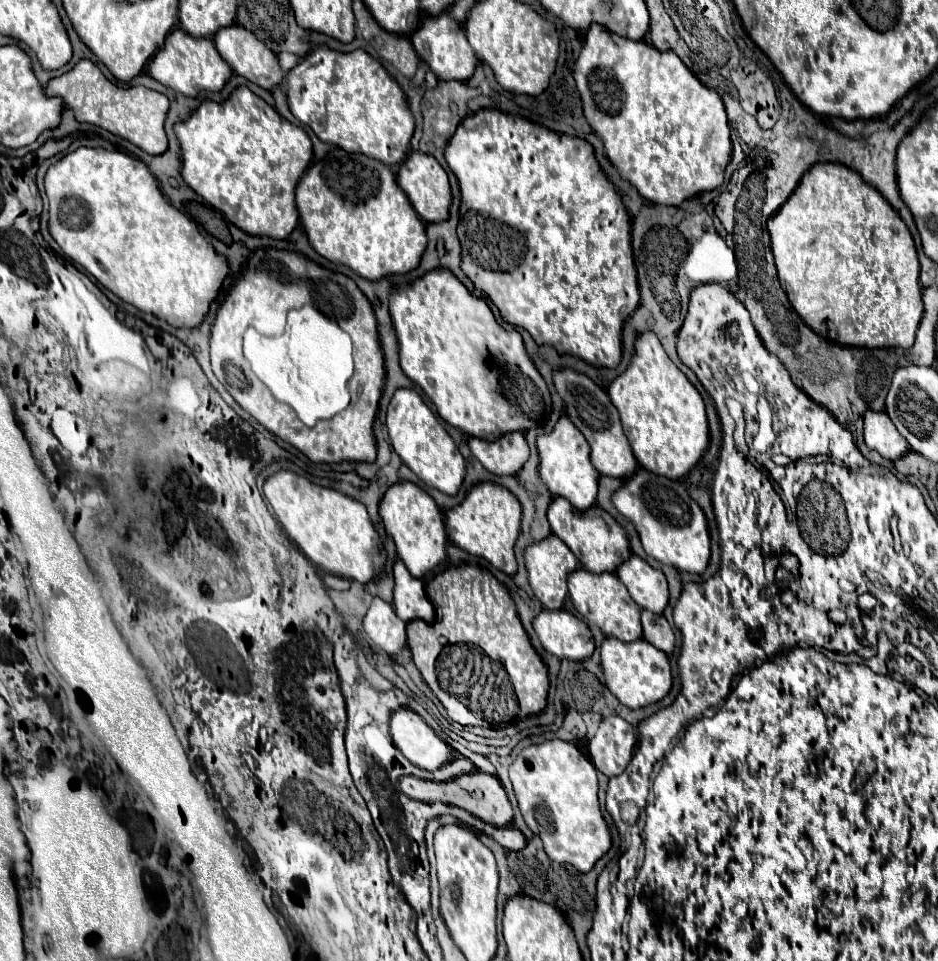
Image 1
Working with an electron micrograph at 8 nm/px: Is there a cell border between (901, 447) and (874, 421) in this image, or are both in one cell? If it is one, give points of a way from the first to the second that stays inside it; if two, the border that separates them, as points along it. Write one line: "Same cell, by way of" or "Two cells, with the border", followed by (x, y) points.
Same cell, by way of (885, 437)

